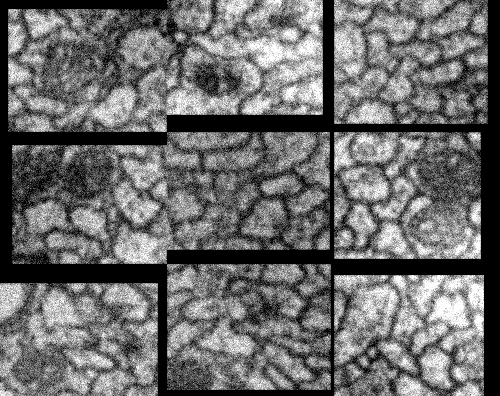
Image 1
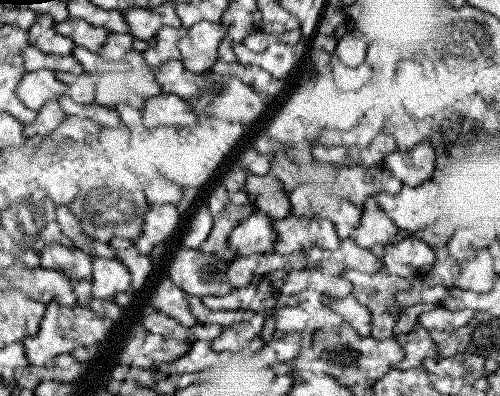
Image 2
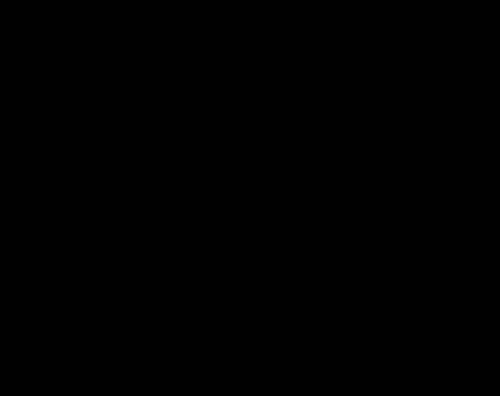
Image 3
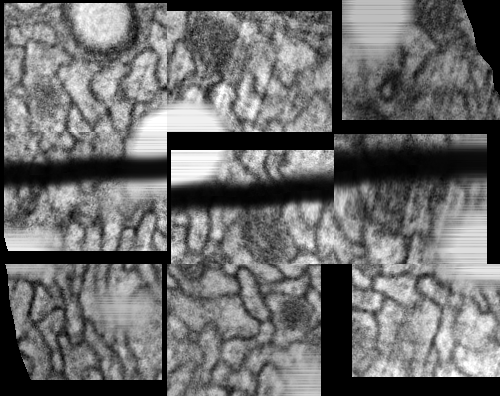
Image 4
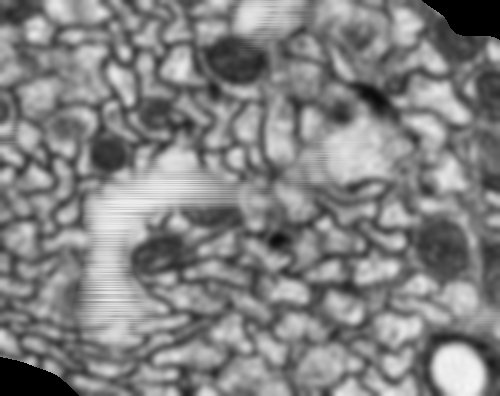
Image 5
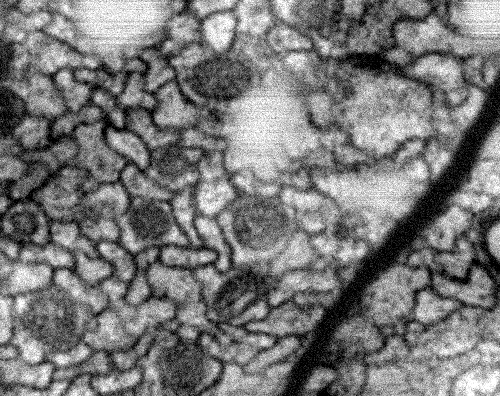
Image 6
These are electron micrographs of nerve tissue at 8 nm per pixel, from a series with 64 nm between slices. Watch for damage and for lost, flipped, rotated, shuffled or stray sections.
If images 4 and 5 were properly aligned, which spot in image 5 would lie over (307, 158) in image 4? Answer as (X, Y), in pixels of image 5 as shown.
(358, 162)

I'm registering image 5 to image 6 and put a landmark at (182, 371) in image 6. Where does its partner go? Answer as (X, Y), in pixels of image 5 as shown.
(76, 304)

